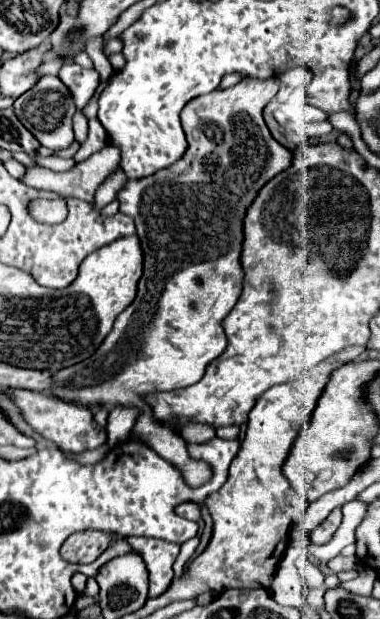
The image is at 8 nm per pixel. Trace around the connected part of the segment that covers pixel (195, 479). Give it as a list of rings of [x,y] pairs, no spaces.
[[[277,78],[267,82],[241,80],[233,88],[215,90],[207,96],[191,100],[191,104],[187,104],[181,112],[183,130],[189,144],[187,152],[175,164],[171,164],[171,168],[163,168],[163,172],[155,172],[155,176],[149,176],[147,180],[129,180],[127,186],[117,194],[117,200],[121,202],[119,210],[135,220],[137,236],[141,240],[145,256],[145,270],[143,278],[139,280],[137,298],[123,314],[117,316],[113,330],[97,348],[97,352],[91,358],[57,372],[55,384],[51,386],[51,392],[59,398],[83,402],[87,406],[123,404],[141,408],[143,414],[139,416],[131,436],[143,436],[143,440],[151,440],[151,448],[155,448],[155,452],[163,456],[163,460],[175,464],[175,468],[181,472],[183,480],[191,488],[199,488],[211,480],[211,466],[203,460],[199,462],[191,458],[181,436],[175,436],[175,432],[167,428],[155,428],[155,424],[151,424],[153,414],[151,408],[143,402],[143,394],[175,390],[199,382],[207,366],[225,350],[225,332],[221,328],[221,320],[231,312],[243,292],[243,218],[257,198],[259,190],[273,176],[287,170],[293,162],[293,154],[271,138],[261,116],[265,104],[275,96],[277,88]]]

